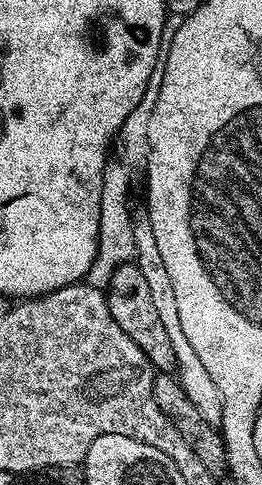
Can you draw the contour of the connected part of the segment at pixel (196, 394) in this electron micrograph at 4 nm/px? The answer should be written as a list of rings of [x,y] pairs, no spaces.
[[[137,215],[133,218],[133,234],[135,235],[135,263],[143,279],[147,282],[147,288],[151,294],[151,300],[155,311],[159,315],[159,323],[163,323],[163,331],[170,340],[171,349],[175,352],[175,376],[183,387],[191,403],[199,409],[203,419],[211,423],[213,428],[220,428],[222,421],[222,399],[219,397],[218,388],[211,380],[207,367],[200,362],[199,355],[191,347],[183,327],[179,323],[179,307],[175,304],[175,291],[171,288],[171,275],[167,272],[167,266],[163,264],[163,255],[159,255],[159,247],[155,244],[155,231],[151,231],[151,223],[148,216]]]

